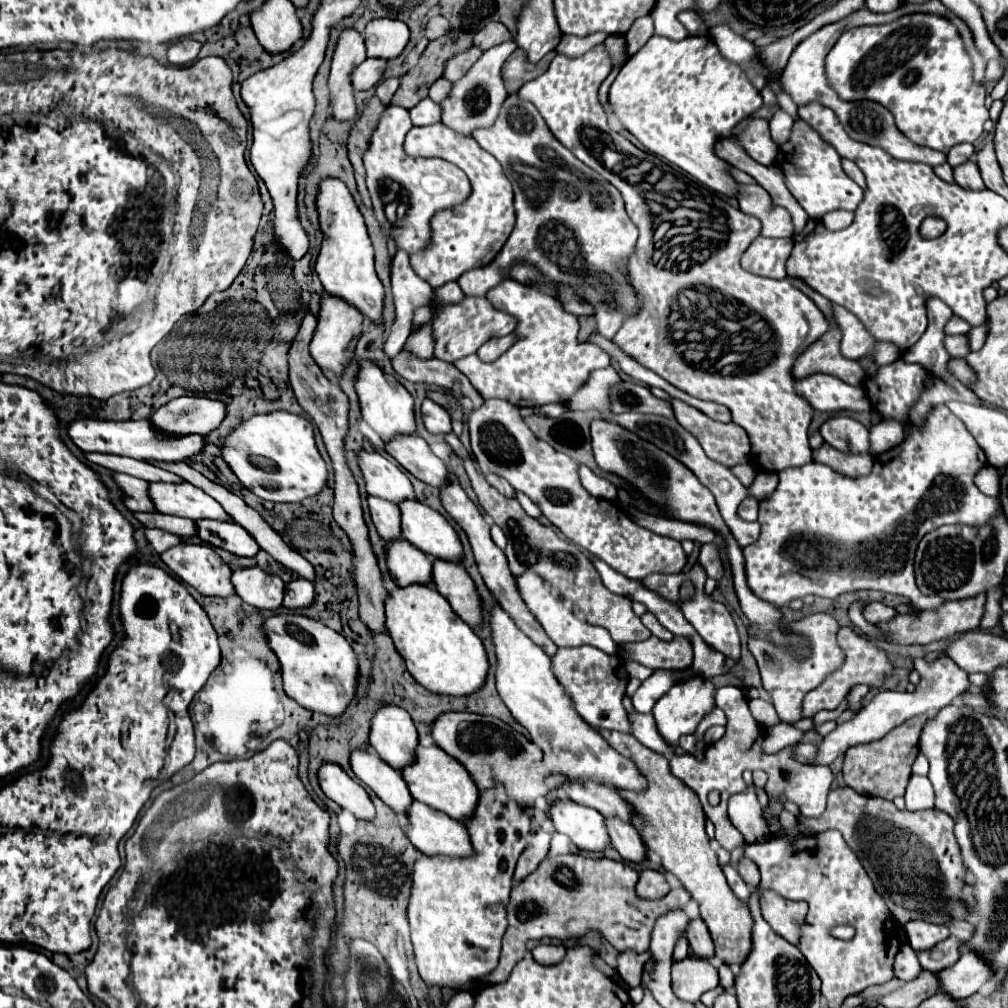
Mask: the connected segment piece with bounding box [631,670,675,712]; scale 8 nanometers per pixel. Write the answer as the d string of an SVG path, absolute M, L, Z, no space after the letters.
M659 670L651 678L643 680L641 686L637 688L637 692L631 696L633 708L637 712L651 712L655 702L675 684L673 676L675 676L673 670Z

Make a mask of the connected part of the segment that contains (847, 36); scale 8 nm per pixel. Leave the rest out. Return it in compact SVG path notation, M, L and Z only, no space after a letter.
M907 14L889 24L859 26L843 32L827 56L825 72L829 84L843 100L873 100L883 104L895 116L895 126L913 144L927 146L943 154L947 154L955 144L975 142L983 134L983 122L989 120L987 108L983 104L985 86L973 80L973 62L957 28L939 14Z

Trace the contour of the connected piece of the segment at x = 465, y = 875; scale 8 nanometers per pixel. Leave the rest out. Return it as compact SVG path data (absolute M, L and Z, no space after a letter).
M493 784L489 788L479 788L477 808L471 814L471 818L463 822L463 826L469 832L473 854L465 858L421 854L415 862L411 898L407 908L419 974L427 984L445 986L445 988L457 988L469 984L481 976L491 974L497 968L499 954L501 954L501 938L505 934L505 924L507 924L505 902L509 902L517 858L527 846L531 816L507 794L503 786Z

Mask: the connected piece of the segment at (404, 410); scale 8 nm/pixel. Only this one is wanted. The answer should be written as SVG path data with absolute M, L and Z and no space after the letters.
M363 360L359 364L359 372L355 376L355 390L361 404L361 414L365 422L379 434L383 442L393 438L393 434L413 434L415 432L415 412L413 412L413 398L401 386L401 382L385 374L373 360Z

